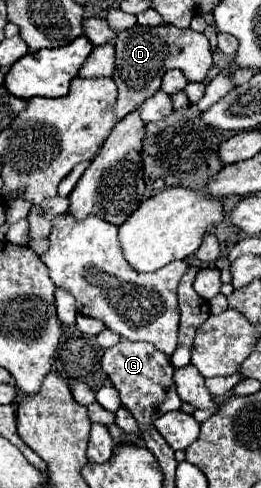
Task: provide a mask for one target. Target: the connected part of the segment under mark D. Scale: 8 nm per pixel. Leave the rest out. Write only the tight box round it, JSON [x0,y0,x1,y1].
[114,25,212,119]

